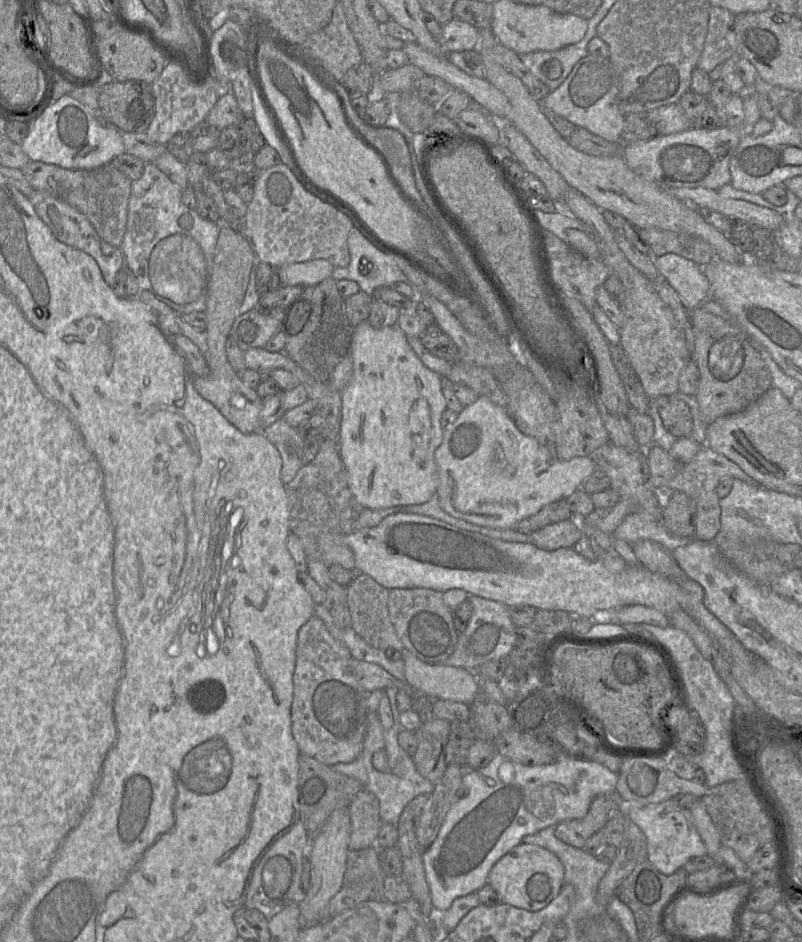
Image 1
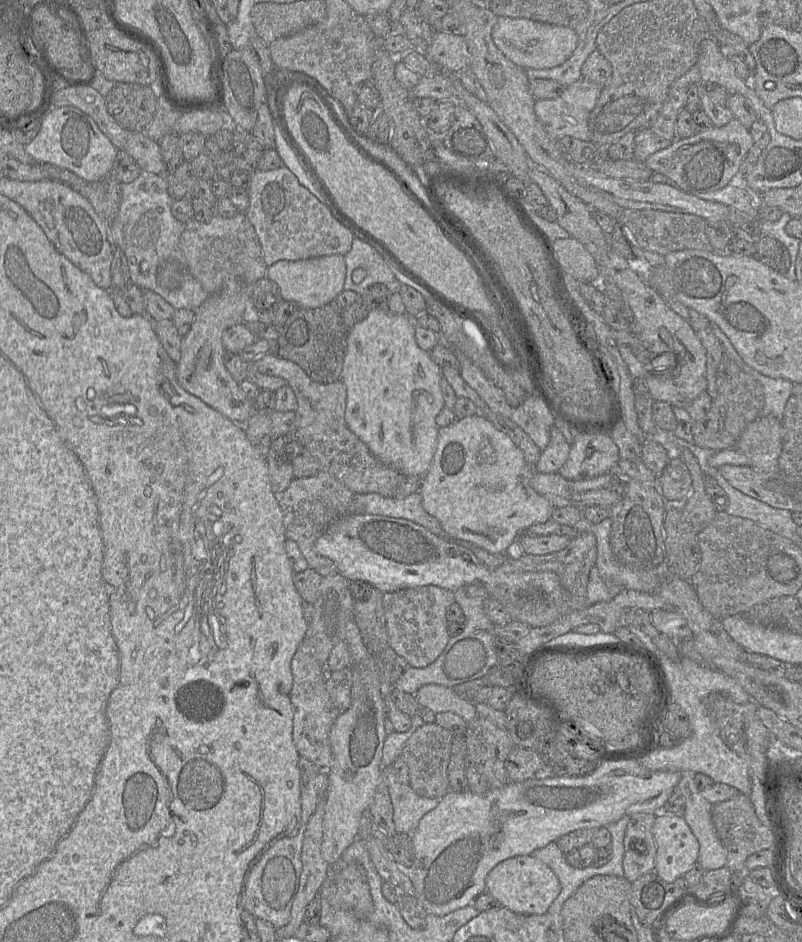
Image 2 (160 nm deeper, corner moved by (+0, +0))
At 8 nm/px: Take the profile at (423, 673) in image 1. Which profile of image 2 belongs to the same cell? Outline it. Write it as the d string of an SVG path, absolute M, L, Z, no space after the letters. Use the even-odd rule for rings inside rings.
M427 684L415 693L418 704L429 708L435 714L453 712L467 723L477 718L476 706L460 698L453 688L438 684Z

